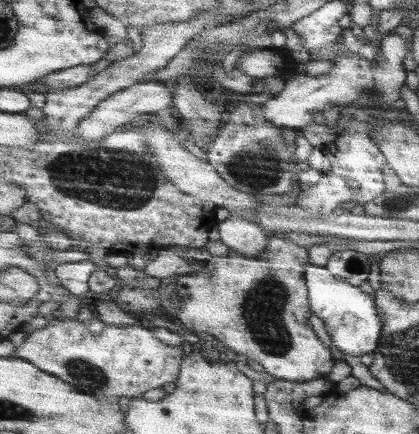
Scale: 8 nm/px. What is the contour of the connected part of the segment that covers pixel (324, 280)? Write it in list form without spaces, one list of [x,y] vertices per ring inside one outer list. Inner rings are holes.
[[[308,264],[308,288],[312,312],[324,320],[334,346],[342,354],[362,356],[378,350],[384,332],[384,316],[380,312],[380,306],[376,304],[376,298],[362,292],[358,286],[332,276],[328,268],[320,268],[314,264]]]

